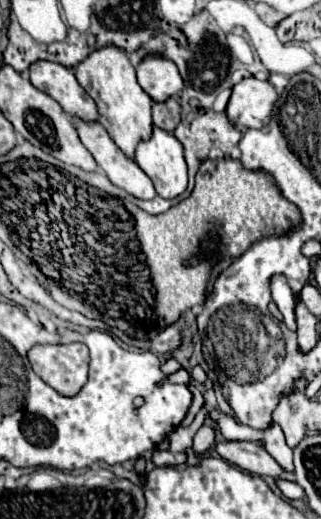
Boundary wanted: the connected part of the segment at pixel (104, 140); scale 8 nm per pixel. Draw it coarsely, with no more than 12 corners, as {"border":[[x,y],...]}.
{"border":[[100,122],[74,126],[114,186],[140,200],[156,196],[152,180],[124,156]]}

